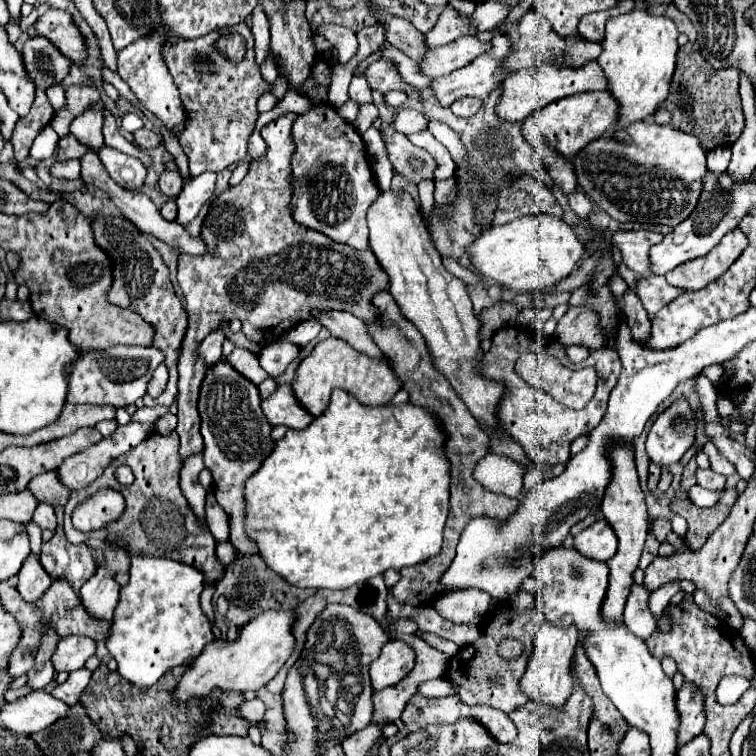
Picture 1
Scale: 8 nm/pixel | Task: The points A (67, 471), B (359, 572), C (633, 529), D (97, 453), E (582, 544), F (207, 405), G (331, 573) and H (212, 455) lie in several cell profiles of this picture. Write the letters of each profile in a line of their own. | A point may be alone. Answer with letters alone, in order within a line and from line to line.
A D
B G
C
E
F H

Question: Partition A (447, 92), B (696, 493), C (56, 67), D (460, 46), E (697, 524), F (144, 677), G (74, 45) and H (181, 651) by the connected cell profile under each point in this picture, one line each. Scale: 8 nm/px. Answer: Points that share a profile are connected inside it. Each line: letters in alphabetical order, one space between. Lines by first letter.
A
B
C
D
E
F H
G

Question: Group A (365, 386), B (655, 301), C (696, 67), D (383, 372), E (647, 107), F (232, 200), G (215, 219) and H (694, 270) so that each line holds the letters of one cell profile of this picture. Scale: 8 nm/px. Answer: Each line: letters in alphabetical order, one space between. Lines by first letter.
A D
B
C
E
F G
H

